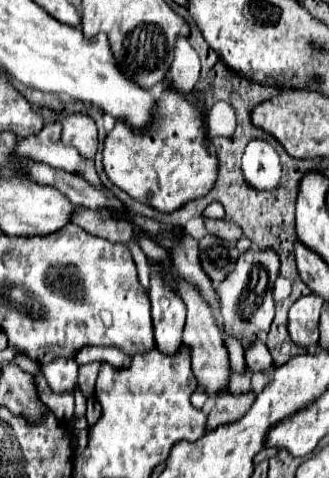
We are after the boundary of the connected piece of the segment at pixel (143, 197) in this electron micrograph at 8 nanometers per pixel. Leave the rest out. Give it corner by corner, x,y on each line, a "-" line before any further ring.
167,89
163,91
157,111
155,111
155,119
149,125
147,133
135,133
131,131
125,123
115,123
113,131
105,137
105,147
103,147
103,169
109,177
109,181
119,187
121,191
125,191
127,195
131,195
135,201
149,205
161,213
173,213
175,209
183,207
185,203
203,197
217,179
217,157
213,155
213,151
207,147
207,139
205,139
205,121
203,121
203,109
197,103
189,103
187,99
183,99
177,91

